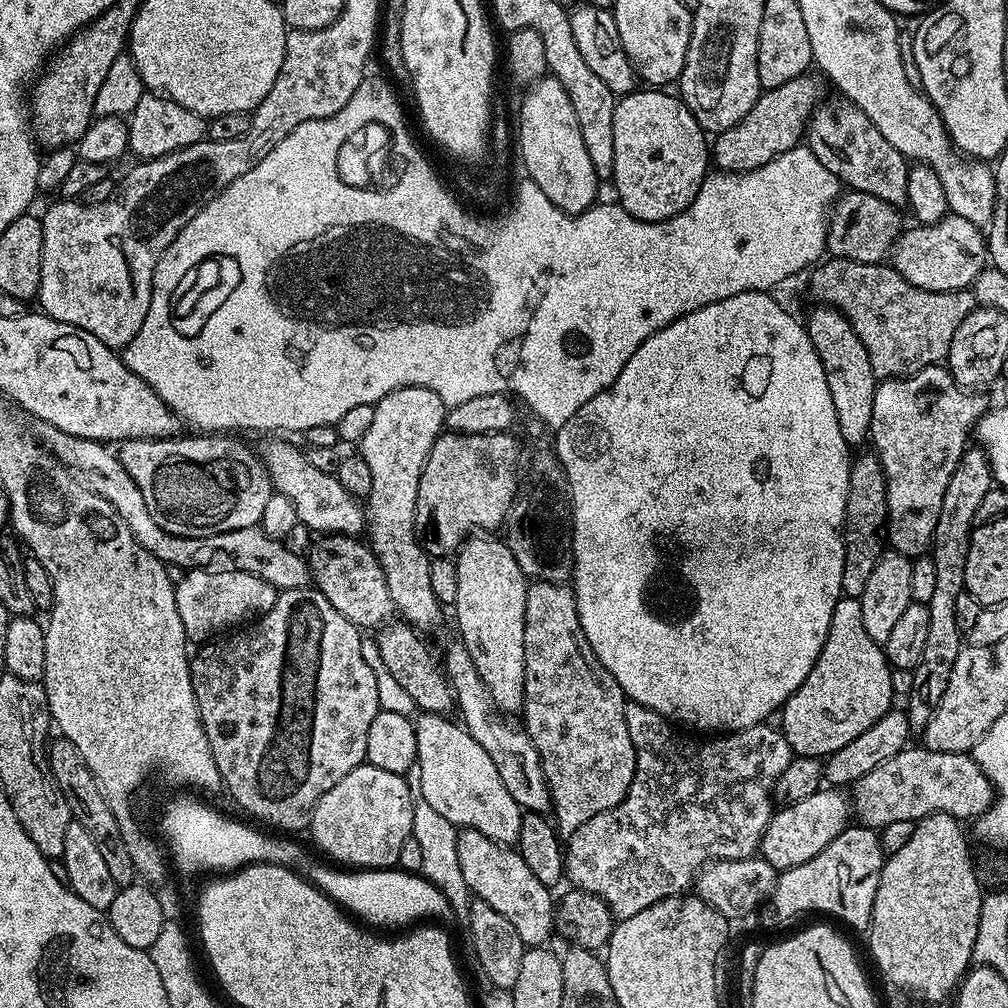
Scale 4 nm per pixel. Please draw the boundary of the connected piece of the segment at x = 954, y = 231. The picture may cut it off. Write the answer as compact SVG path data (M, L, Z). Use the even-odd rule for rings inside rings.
M943 216L933 224L905 227L890 253L891 267L895 268L910 286L931 292L958 292L971 289L980 271L986 267L988 246L981 225L966 222L966 218Z

